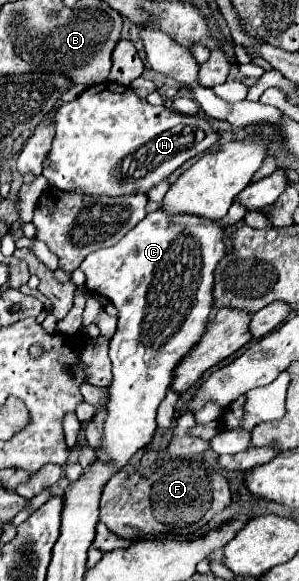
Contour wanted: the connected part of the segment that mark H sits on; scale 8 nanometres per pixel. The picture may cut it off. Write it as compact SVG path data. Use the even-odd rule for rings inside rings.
M102 82L86 88L76 100L62 102L52 112L52 126L56 130L52 148L44 160L44 176L50 186L66 192L78 192L86 196L110 194L146 194L150 188L166 180L186 160L206 152L216 140L216 132L202 116L186 116L166 106L150 106L138 100L132 88L114 82Z

